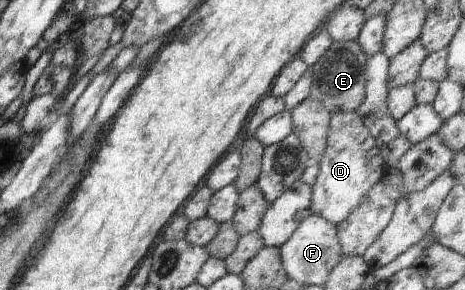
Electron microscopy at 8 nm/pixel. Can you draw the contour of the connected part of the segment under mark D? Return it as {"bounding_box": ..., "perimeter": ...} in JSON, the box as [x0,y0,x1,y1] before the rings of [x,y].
{"bounding_box":[311,111,385,226],"perimeter":[[[357,111],[332,114],[324,155],[319,161],[319,174],[311,187],[312,214],[321,215],[337,226],[360,205],[368,190],[383,177],[385,166],[374,136],[361,122]]]}

